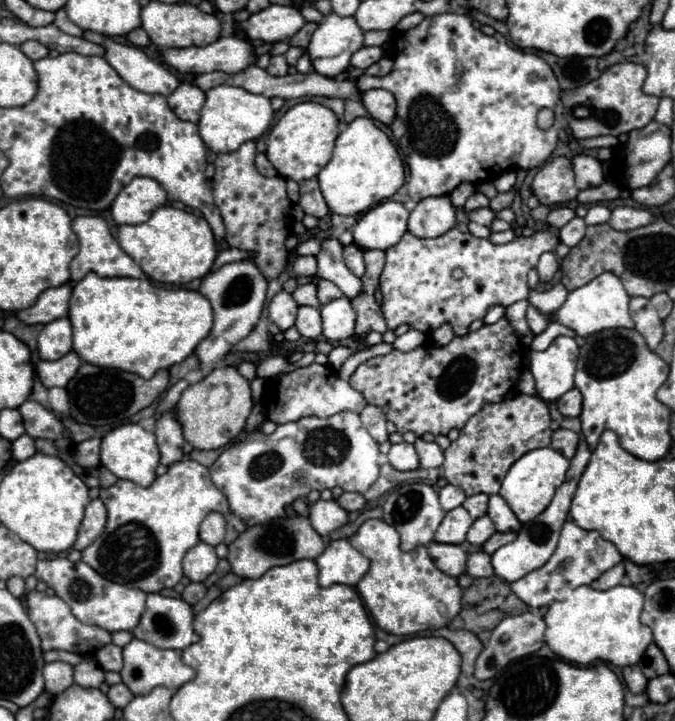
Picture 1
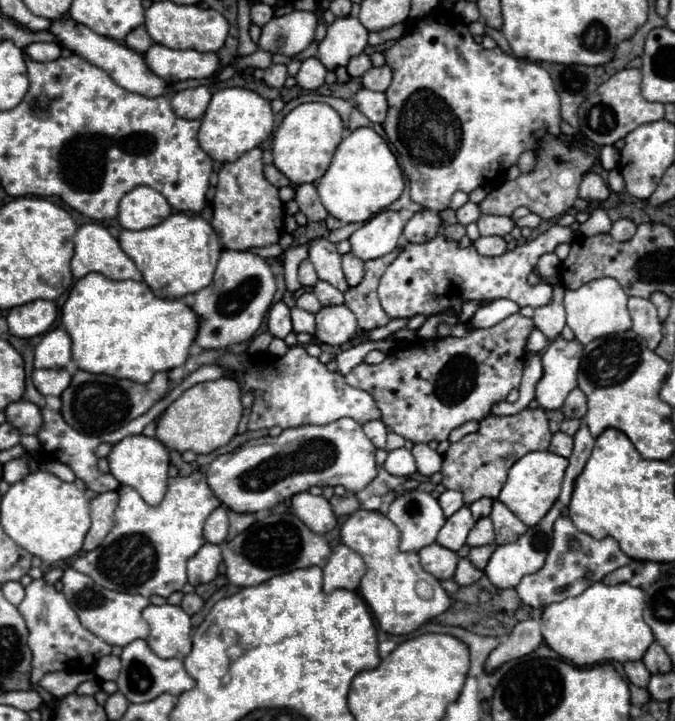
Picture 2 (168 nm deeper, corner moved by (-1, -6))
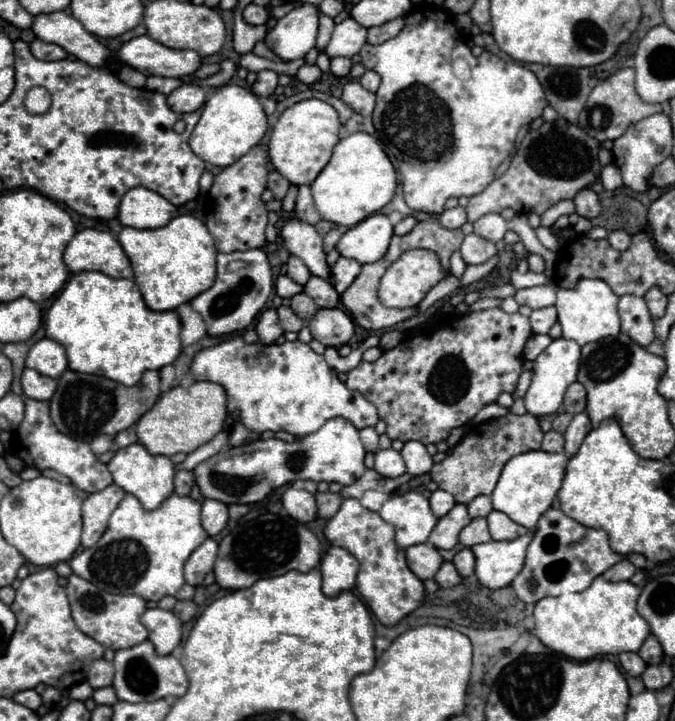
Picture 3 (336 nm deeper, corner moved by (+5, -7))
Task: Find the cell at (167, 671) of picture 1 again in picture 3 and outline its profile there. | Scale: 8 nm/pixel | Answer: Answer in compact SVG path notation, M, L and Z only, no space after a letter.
M142 641L128 649L118 649L114 657L114 691L120 701L128 703L140 703L140 701L156 701L164 697L182 697L188 689L188 679L184 673L184 667L174 655L160 657L154 651L154 645L150 641Z

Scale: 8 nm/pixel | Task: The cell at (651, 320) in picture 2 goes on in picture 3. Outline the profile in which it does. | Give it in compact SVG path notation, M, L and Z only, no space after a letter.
M622 295L618 303L618 313L622 321L622 333L632 337L642 347L648 347L654 341L654 323L644 297Z

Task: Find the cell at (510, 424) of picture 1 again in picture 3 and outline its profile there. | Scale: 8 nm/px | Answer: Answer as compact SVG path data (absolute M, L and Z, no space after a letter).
M508 413L506 417L488 421L484 425L478 425L472 429L448 455L442 463L436 463L430 471L432 481L438 483L440 489L454 495L456 503L470 503L478 495L490 495L498 483L500 471L506 465L506 461L514 455L540 449L542 445L542 429L538 423L538 417L526 413L526 415L514 415Z

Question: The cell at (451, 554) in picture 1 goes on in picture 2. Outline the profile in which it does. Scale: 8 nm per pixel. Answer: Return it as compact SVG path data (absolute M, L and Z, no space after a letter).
M430 544L430 546L422 548L422 550L418 550L418 556L420 556L422 568L426 572L430 572L438 580L452 578L454 570L456 570L456 564L460 560L456 556L456 552L446 550L444 546L438 546L438 544Z

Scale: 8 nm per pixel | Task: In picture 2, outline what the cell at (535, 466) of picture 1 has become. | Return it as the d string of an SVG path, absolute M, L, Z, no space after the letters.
M548 450L528 452L518 462L514 462L514 466L510 468L508 480L498 500L506 508L510 508L526 526L536 526L546 516L546 512L552 508L552 504L558 500L566 466L568 466L568 460L554 452L548 452Z

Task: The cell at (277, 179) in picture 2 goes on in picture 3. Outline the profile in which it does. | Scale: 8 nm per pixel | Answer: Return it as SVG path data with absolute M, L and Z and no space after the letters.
M278 171L268 173L268 189L274 193L274 199L284 199L288 187L290 187L290 183Z

